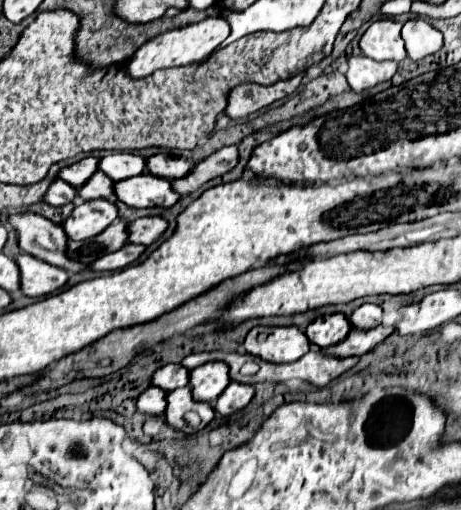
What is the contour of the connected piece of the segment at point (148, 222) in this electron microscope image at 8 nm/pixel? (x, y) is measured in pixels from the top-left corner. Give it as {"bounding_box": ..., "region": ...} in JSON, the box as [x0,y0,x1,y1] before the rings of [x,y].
{"bounding_box":[127,215,167,245],"region":[[[159,215],[153,217],[139,217],[135,221],[127,223],[129,227],[129,243],[137,243],[137,245],[151,245],[153,241],[157,241],[157,237],[165,231],[167,221]]]}

